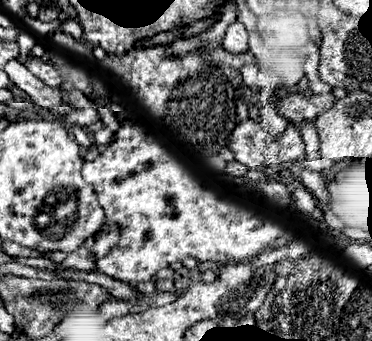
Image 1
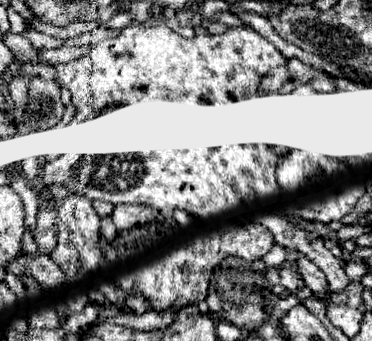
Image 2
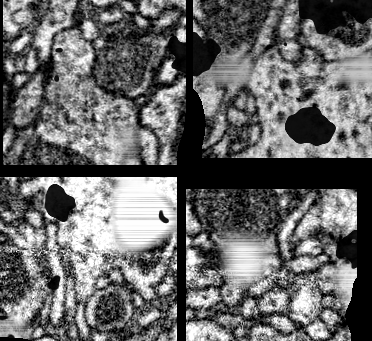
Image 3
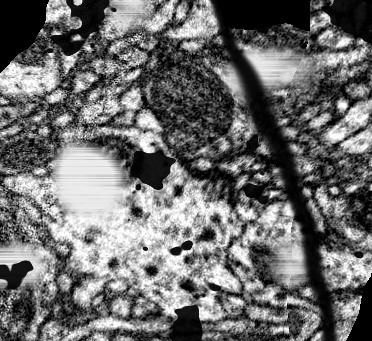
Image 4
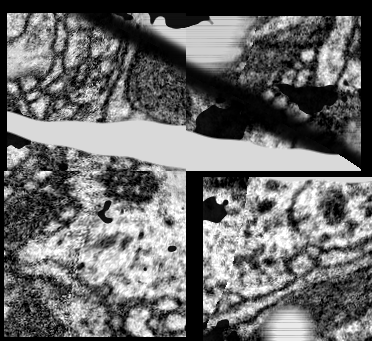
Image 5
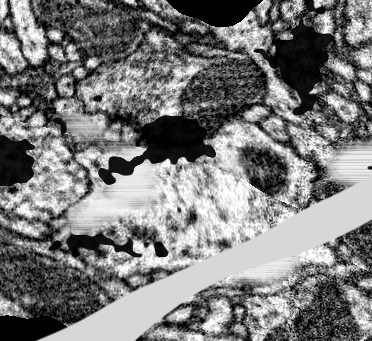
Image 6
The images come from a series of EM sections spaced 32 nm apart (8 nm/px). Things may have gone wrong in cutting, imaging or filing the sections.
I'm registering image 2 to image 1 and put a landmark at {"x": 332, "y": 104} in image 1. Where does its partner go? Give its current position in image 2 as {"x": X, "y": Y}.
{"x": 7, "y": 258}

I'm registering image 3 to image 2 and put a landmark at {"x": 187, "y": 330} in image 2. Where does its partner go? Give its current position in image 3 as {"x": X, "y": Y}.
{"x": 163, "y": 116}

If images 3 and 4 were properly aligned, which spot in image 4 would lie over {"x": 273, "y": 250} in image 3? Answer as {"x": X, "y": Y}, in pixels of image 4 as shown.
{"x": 161, "y": 48}

